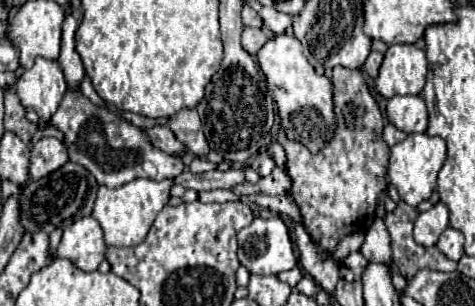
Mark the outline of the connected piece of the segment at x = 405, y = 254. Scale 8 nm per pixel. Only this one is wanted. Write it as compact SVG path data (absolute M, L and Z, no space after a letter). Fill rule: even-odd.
M399 202L397 208L385 216L387 230L391 234L391 248L393 248L393 266L401 272L403 278L411 278L421 268L451 272L457 270L457 264L437 248L425 248L415 244L413 240L413 220L417 218L417 210L405 202Z

